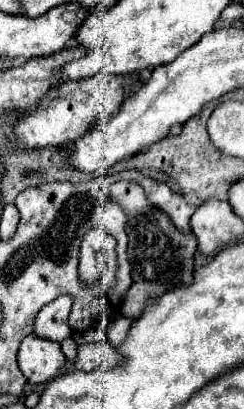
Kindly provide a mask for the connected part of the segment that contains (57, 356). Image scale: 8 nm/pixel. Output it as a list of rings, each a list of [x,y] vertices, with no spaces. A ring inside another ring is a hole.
[[[28,335],[18,351],[18,365],[30,383],[48,383],[62,371],[66,357],[60,343]]]

